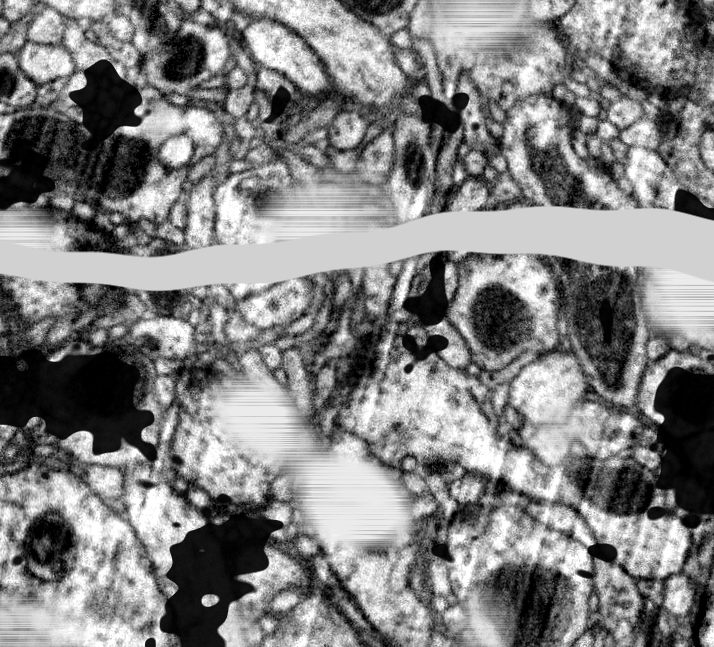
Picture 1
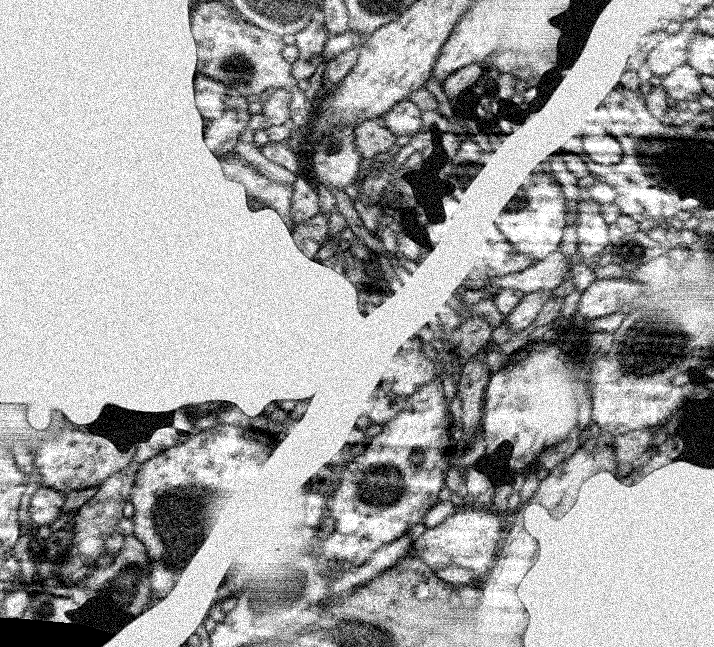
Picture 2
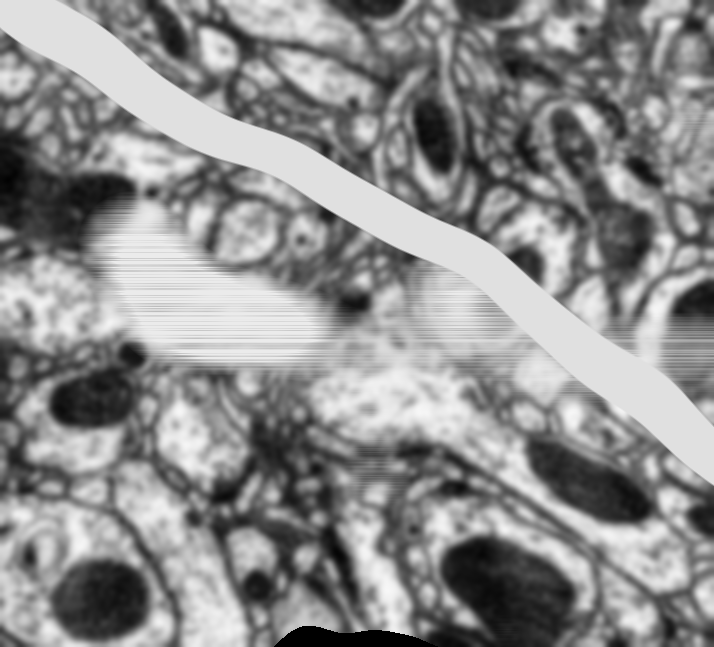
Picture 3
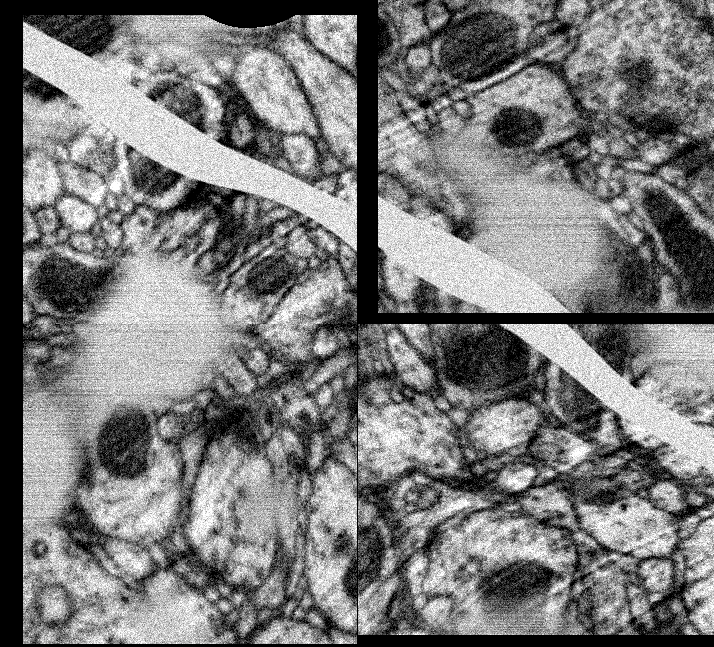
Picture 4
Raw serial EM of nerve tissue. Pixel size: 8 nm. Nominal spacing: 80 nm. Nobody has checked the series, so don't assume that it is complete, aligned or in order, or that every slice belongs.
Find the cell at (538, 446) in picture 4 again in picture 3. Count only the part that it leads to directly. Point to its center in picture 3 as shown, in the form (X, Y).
(579, 420)

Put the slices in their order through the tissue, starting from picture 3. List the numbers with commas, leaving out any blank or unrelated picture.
3, 1, 2, 4

